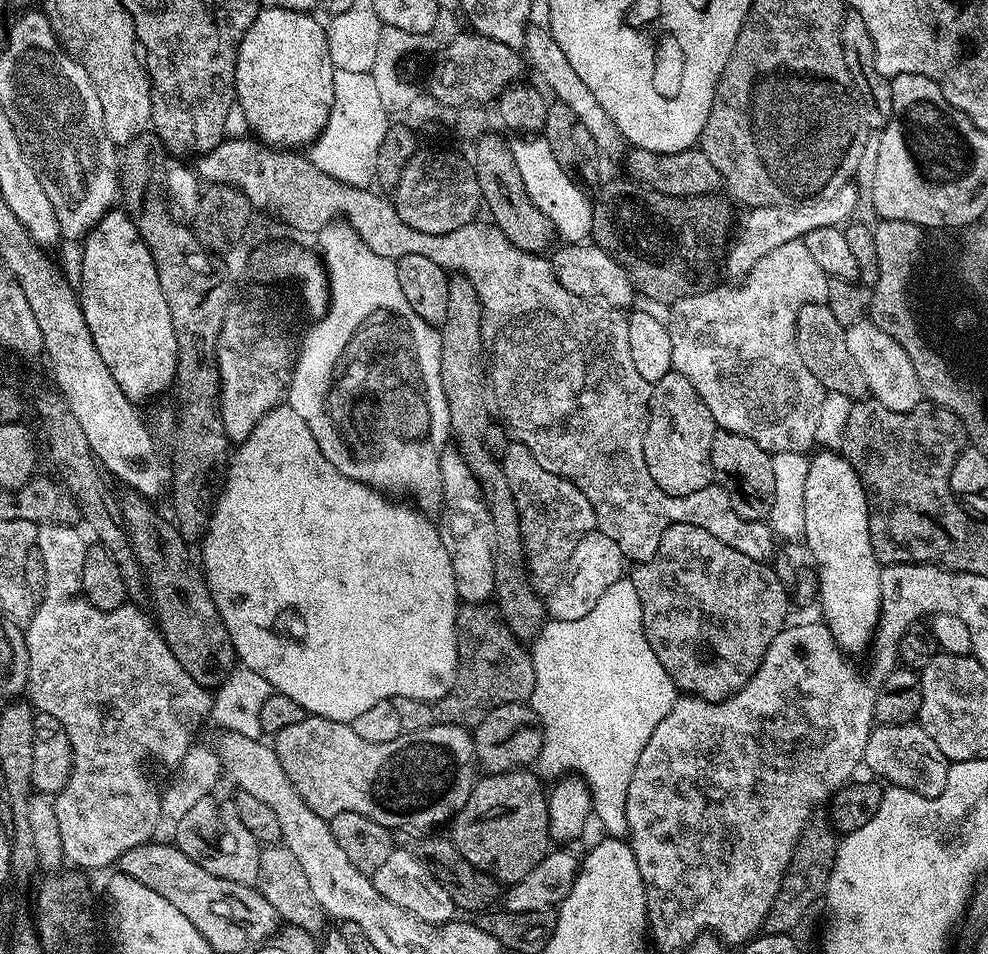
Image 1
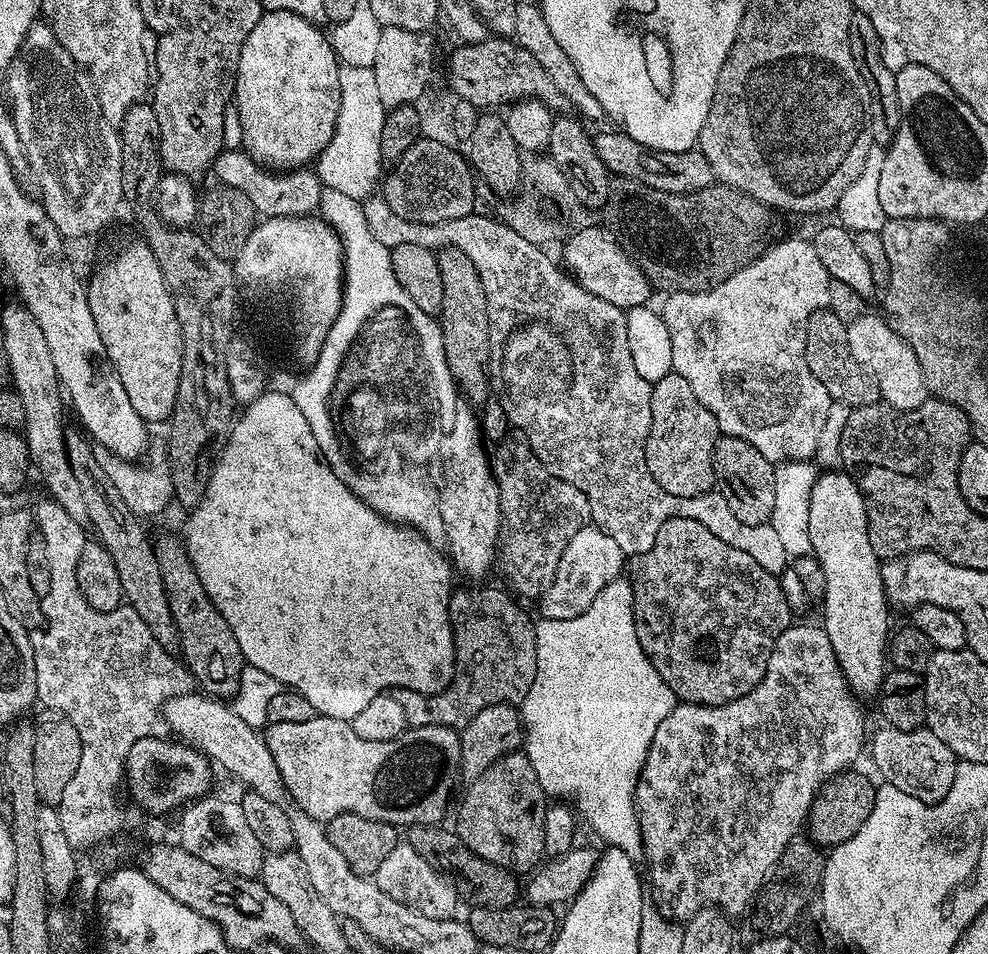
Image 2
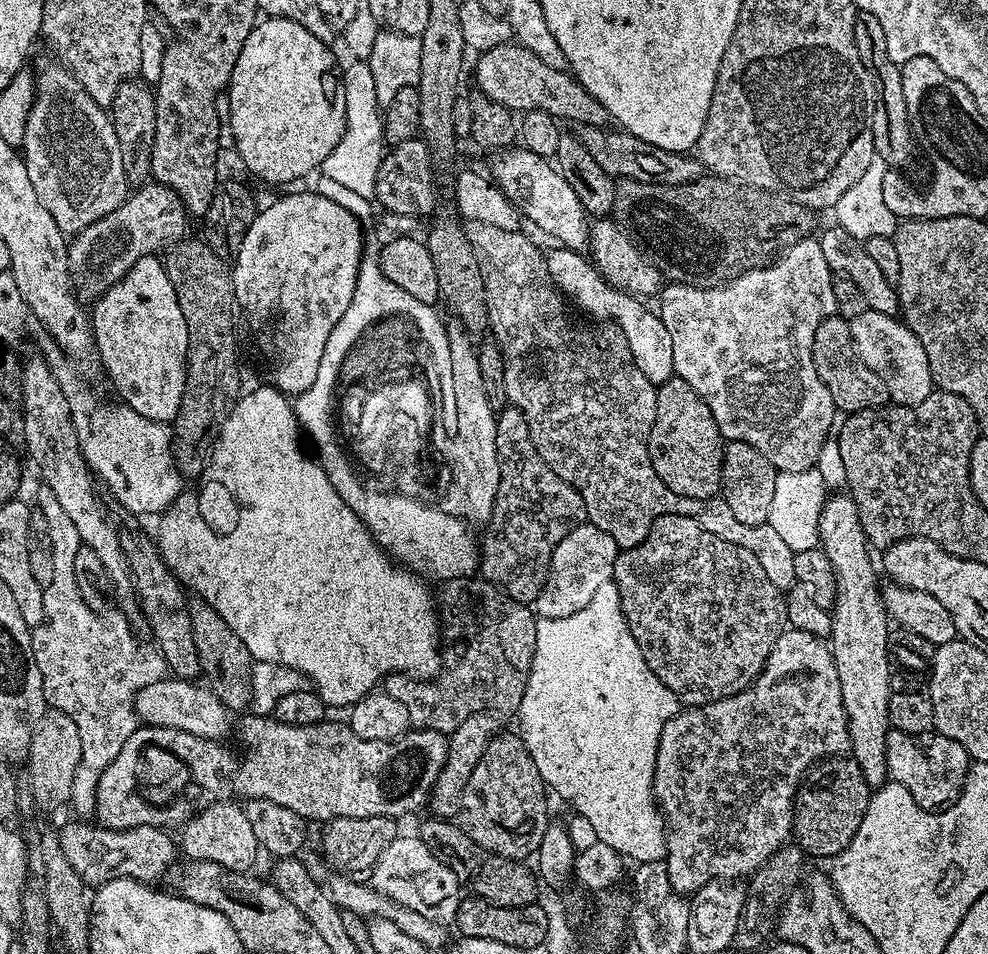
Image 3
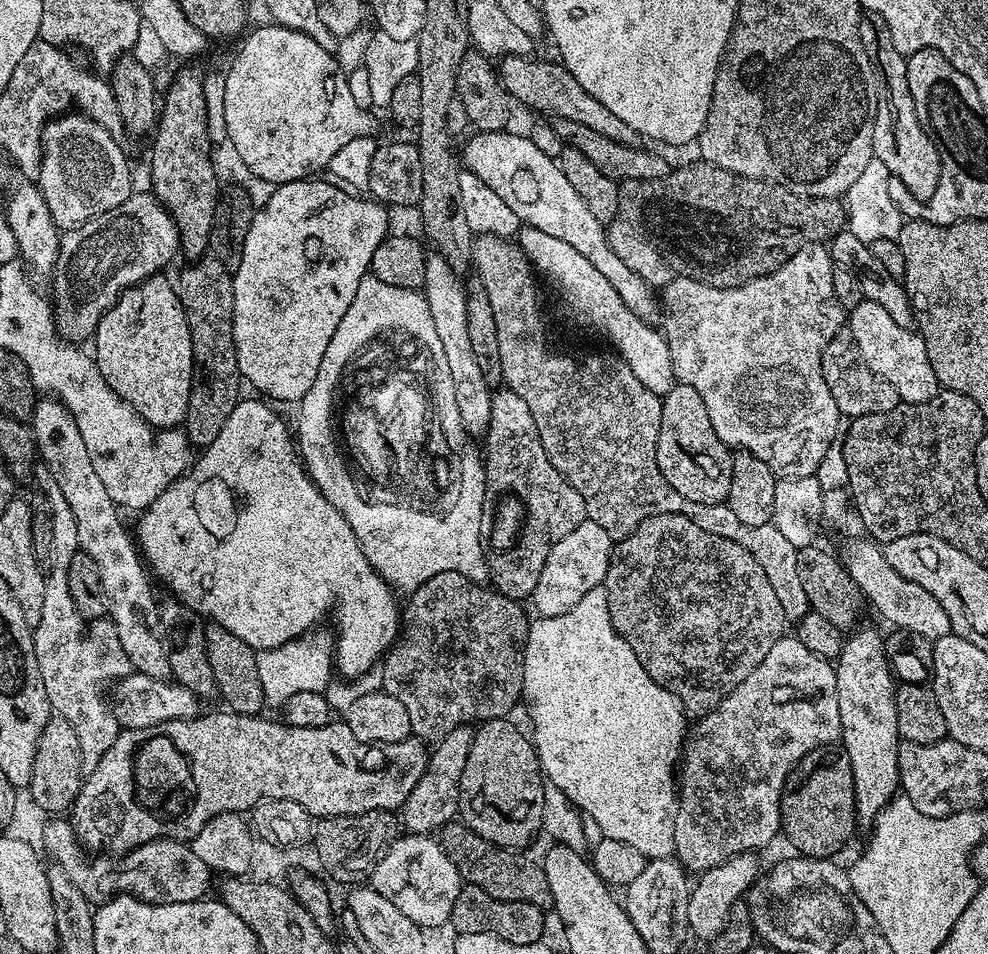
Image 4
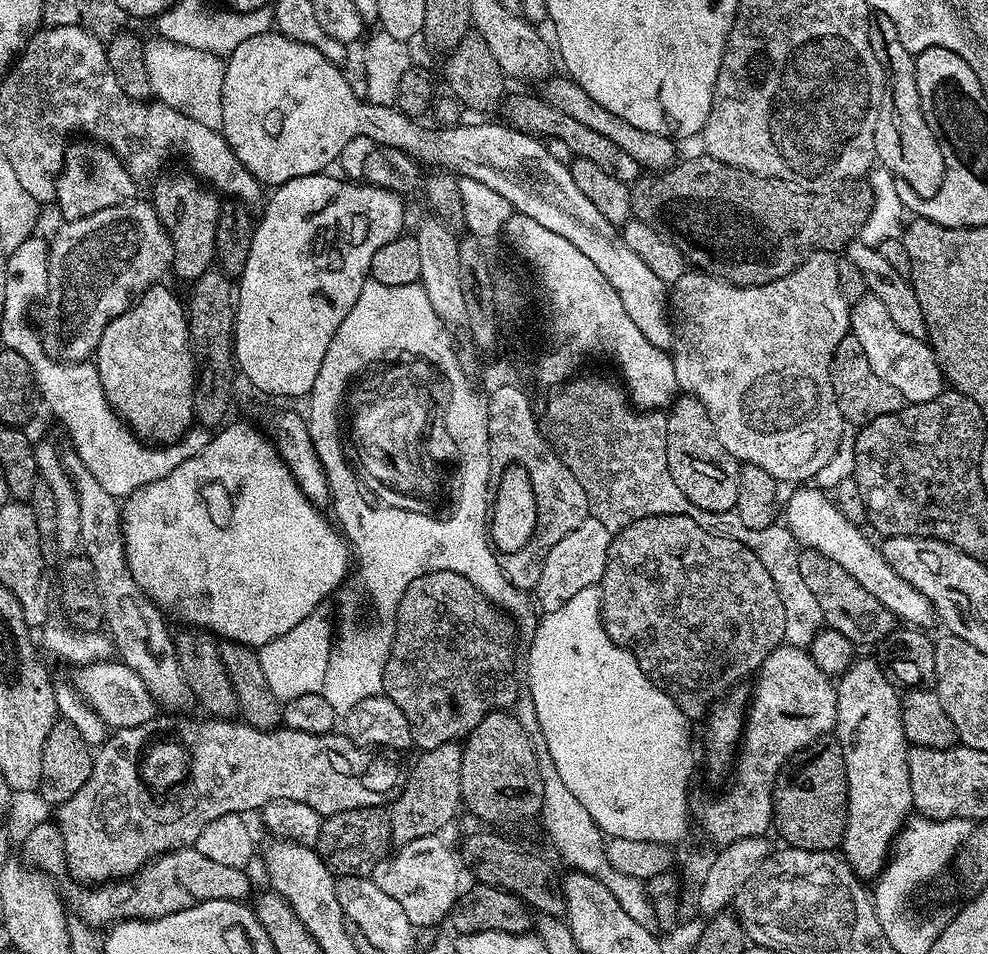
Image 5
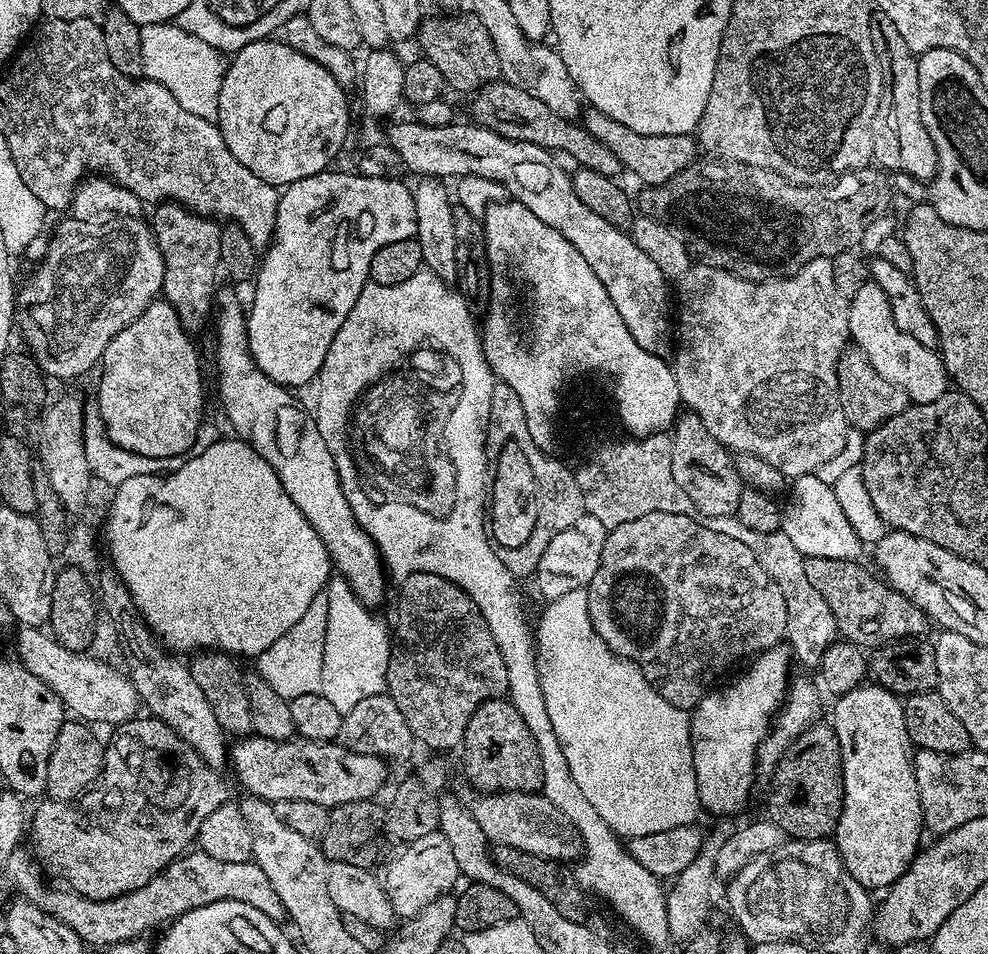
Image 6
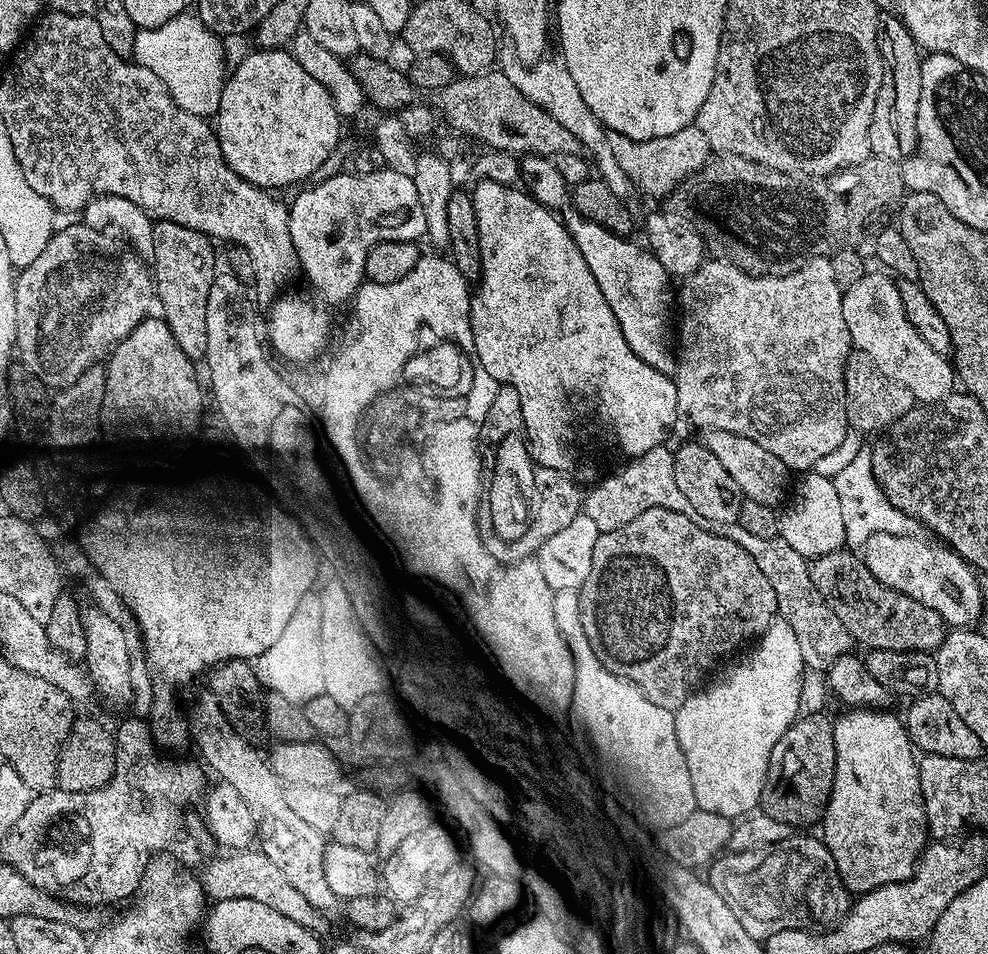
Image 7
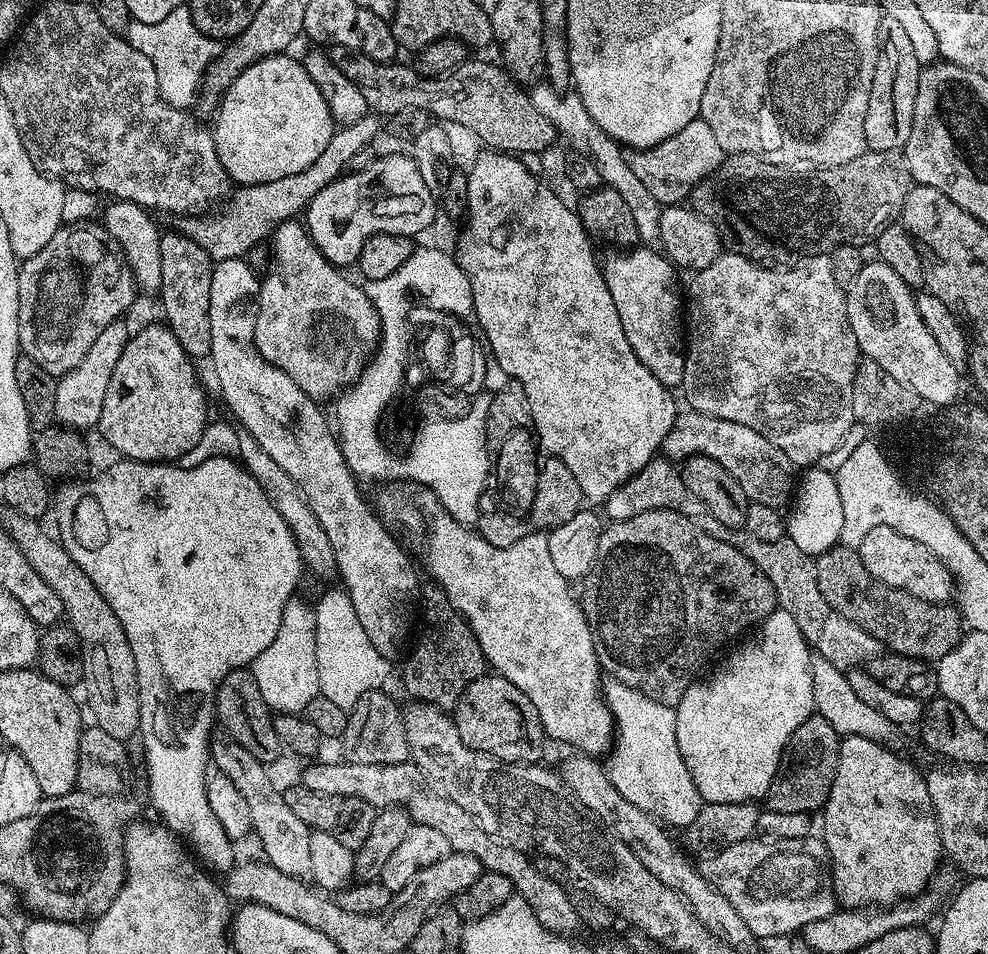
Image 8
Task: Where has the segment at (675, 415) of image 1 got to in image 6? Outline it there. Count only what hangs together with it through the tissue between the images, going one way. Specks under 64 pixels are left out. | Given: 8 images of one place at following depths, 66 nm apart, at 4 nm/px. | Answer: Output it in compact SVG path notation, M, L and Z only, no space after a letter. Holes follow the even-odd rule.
M685 411L677 415L676 423L670 432L672 453L670 454L670 470L674 470L674 482L686 490L686 498L694 502L700 516L734 516L738 510L740 495L746 487L740 479L740 471L736 469L733 453L706 430L702 418L698 414Z

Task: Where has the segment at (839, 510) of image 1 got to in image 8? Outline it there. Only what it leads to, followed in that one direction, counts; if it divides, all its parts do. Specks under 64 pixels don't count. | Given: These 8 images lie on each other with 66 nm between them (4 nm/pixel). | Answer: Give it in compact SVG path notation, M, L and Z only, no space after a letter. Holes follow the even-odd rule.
M845 736L840 742L840 757L838 758L838 774L834 774L834 786L828 795L828 801L823 806L822 817L824 816L824 833L822 839L828 857L832 863L832 884L836 887L837 901L848 910L872 910L877 906L890 906L899 902L906 902L915 898L920 893L929 889L932 881L938 875L940 860L944 856L944 847L940 837L938 818L934 814L934 806L930 802L930 790L925 773L919 772L908 760L895 756L881 741L862 738L861 736Z

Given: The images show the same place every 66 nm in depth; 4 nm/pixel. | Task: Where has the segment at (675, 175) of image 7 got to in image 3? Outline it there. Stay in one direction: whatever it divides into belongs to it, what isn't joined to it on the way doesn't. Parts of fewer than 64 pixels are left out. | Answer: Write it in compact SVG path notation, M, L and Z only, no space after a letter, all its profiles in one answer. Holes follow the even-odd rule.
M509 42L499 44L490 50L479 53L476 59L476 84L483 95L503 108L511 108L513 113L523 114L532 110L542 110L555 116L557 121L572 120L573 125L589 124L605 127L610 117L606 106L598 102L585 90L575 77L567 71L554 70L554 66L546 66L538 54L530 54L521 44Z

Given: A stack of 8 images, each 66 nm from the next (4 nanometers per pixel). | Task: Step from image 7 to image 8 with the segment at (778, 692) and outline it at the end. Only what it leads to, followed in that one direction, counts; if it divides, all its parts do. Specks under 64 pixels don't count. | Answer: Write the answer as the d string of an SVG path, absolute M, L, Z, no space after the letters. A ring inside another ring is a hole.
M777 606L759 625L756 634L757 636L753 640L748 640L741 648L734 649L729 654L728 661L713 676L706 677L707 675L705 675L691 684L686 690L686 694L682 694L682 698L676 703L678 750L682 750L686 770L690 770L690 778L694 778L694 786L698 786L698 794L704 804L749 804L763 801L770 790L770 782L774 782L774 774L778 770L782 754L790 742L790 734L794 734L794 730L798 730L798 726L802 726L802 722L806 722L806 718L810 718L814 714L816 707L814 682L812 681L812 657L814 654L808 640L798 630L798 624L794 622L794 614L790 614L790 610Z

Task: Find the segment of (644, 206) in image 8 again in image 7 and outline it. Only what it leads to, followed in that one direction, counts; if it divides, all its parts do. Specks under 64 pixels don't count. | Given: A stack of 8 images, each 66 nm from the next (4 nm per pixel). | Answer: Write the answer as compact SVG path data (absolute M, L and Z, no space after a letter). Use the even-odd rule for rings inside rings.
M511 50L499 53L498 64L506 74L506 78L510 78L510 82L514 82L514 86L518 86L518 90L522 90L522 94L526 94L526 98L530 98L530 102L542 106L542 110L546 110L546 114L551 114L561 126L566 126L566 130L570 130L570 134L574 134L574 138L578 138L582 142L584 152L590 157L595 171L596 168L600 171L597 172L599 179L605 180L610 186L610 190L614 190L614 194L618 194L623 200L635 201L635 196L638 196L636 184L628 177L626 170L622 170L622 166L618 166L614 154L610 151L608 129L590 110L590 106L586 106L586 101L582 99L582 93L579 92L578 86L574 86L574 78L570 78L568 67L559 59L551 60L551 58L539 60L536 64L522 64Z

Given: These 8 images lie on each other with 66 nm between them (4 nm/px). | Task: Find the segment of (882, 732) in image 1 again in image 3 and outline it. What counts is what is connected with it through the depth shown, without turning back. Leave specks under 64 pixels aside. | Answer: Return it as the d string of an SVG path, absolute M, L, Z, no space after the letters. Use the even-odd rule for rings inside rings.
M895 730L886 738L886 764L891 783L910 790L914 802L929 810L947 808L960 795L970 771L968 751L958 742L939 734L915 736Z

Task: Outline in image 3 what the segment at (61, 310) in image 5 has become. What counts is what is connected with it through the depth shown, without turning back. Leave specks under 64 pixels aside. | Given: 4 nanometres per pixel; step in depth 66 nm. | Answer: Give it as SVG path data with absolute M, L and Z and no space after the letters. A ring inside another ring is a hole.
M145 182L139 185L128 199L122 202L122 206L118 206L118 210L106 214L106 218L98 218L98 222L86 226L86 230L75 233L71 237L68 245L68 272L72 275L75 291L85 301L86 299L88 302L95 301L110 286L114 286L114 282L124 277L139 260L163 253L173 244L179 244L185 239L187 232L184 231L187 230L188 223L190 223L190 217L184 209L182 198L178 198L178 194L170 190L170 186L155 182Z

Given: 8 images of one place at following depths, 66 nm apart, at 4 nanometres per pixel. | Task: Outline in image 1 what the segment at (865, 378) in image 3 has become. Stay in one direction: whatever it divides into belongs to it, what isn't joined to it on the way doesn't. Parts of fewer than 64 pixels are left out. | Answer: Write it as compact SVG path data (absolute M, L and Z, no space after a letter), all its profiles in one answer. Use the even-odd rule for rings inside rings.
M827 303L804 304L802 310L796 312L796 345L802 362L806 362L806 370L822 382L825 393L860 398L868 392L868 383L864 381L862 370L858 370L854 358L850 358L844 329L845 325L830 314Z

